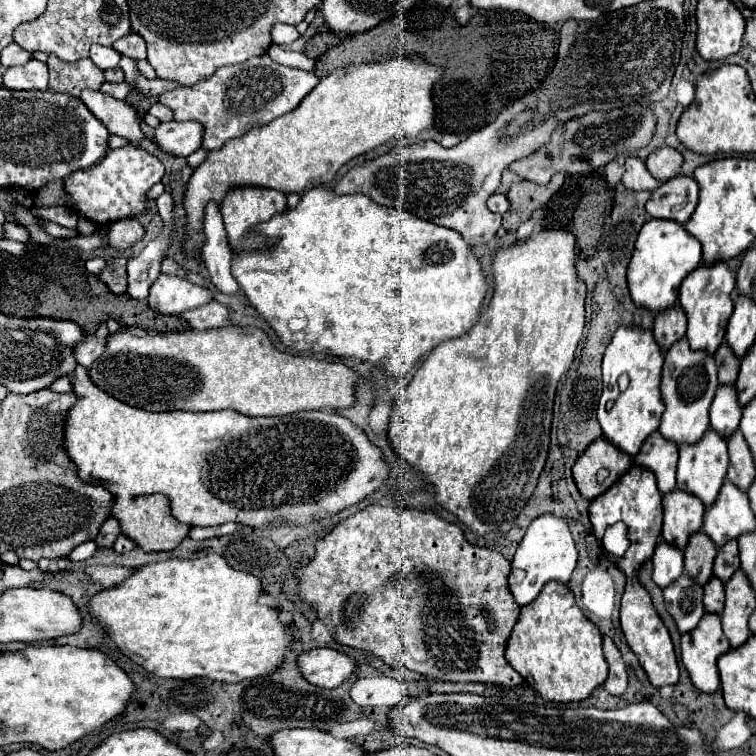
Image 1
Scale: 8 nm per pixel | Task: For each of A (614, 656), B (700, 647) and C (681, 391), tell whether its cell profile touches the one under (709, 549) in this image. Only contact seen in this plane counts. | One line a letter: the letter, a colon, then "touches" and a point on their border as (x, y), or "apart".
A: apart
B: apart
C: apart

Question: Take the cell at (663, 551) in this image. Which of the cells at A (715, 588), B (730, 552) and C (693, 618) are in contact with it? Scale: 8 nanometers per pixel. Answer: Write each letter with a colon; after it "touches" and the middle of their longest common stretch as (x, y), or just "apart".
A: apart
B: apart
C: touches (673, 581)

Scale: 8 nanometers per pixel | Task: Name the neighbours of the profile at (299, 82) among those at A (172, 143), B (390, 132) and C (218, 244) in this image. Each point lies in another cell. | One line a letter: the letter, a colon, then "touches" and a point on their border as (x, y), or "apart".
A: touches (194, 120)
B: touches (269, 121)
C: apart

